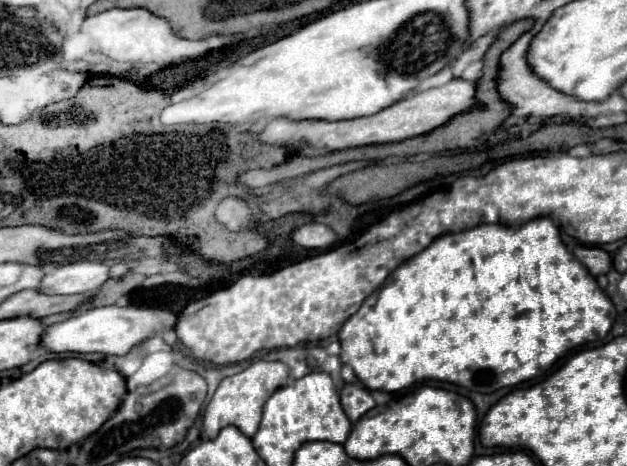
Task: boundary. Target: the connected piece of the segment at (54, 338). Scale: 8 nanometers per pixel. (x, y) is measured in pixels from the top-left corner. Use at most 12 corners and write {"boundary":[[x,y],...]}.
{"boundary":[[90,308],[50,324],[48,352],[128,354],[170,310]]}

